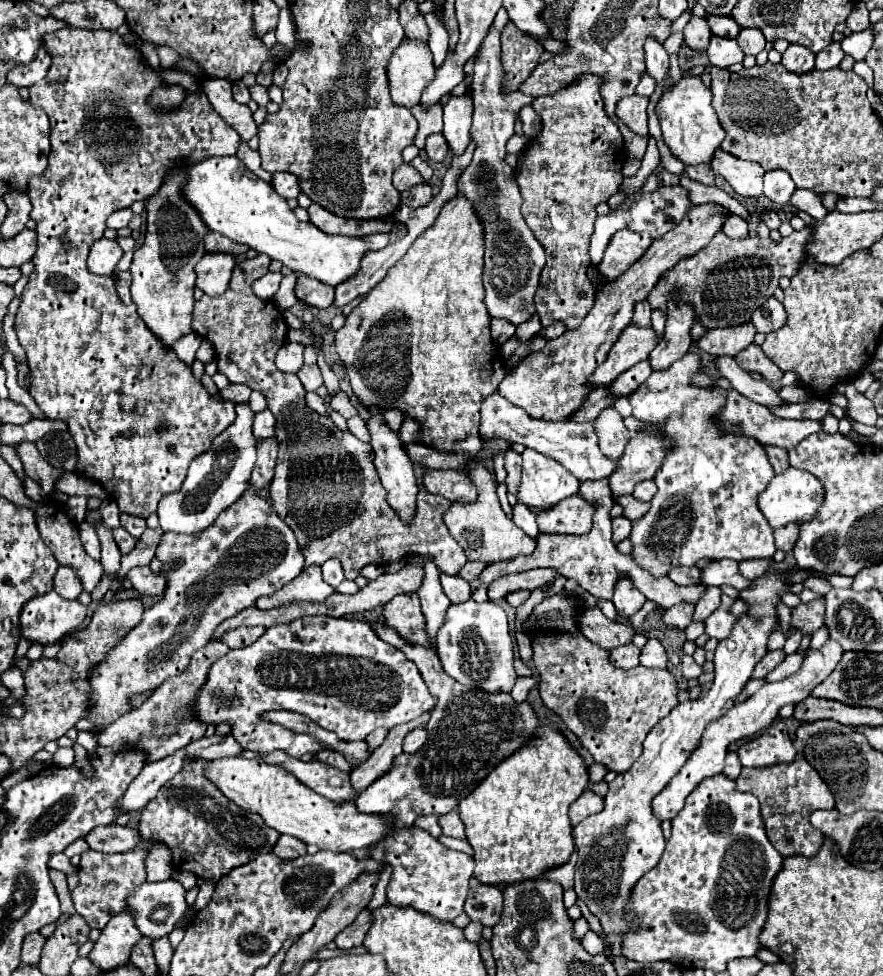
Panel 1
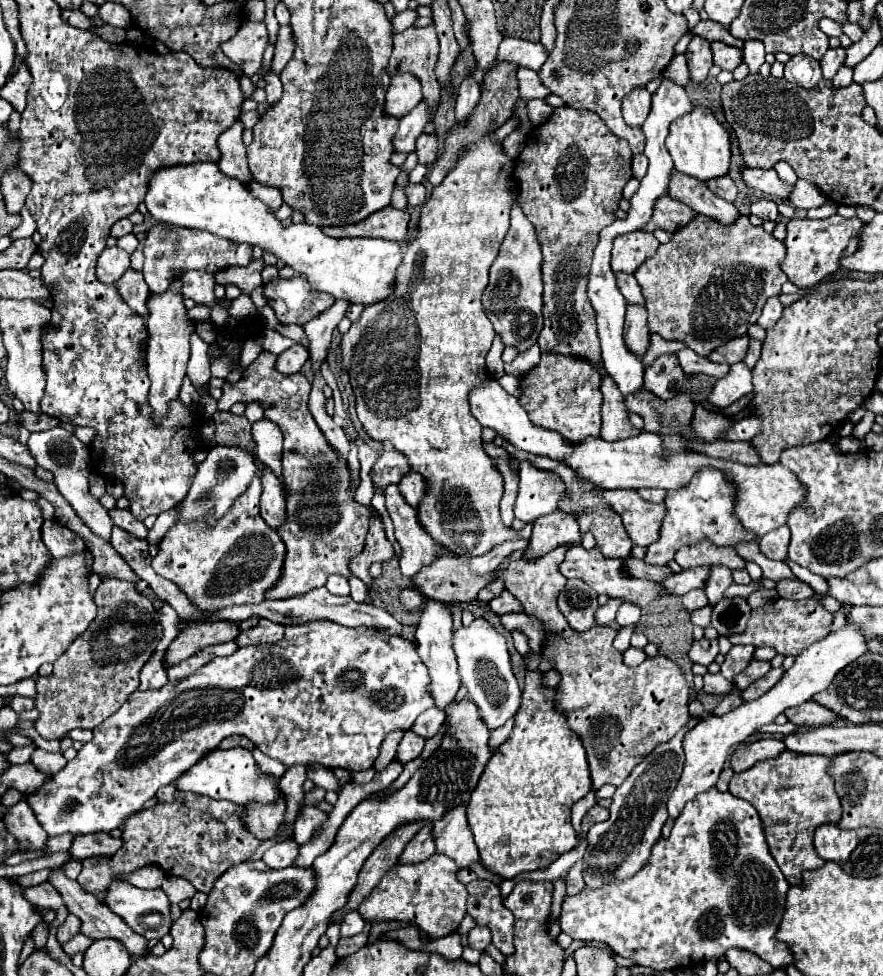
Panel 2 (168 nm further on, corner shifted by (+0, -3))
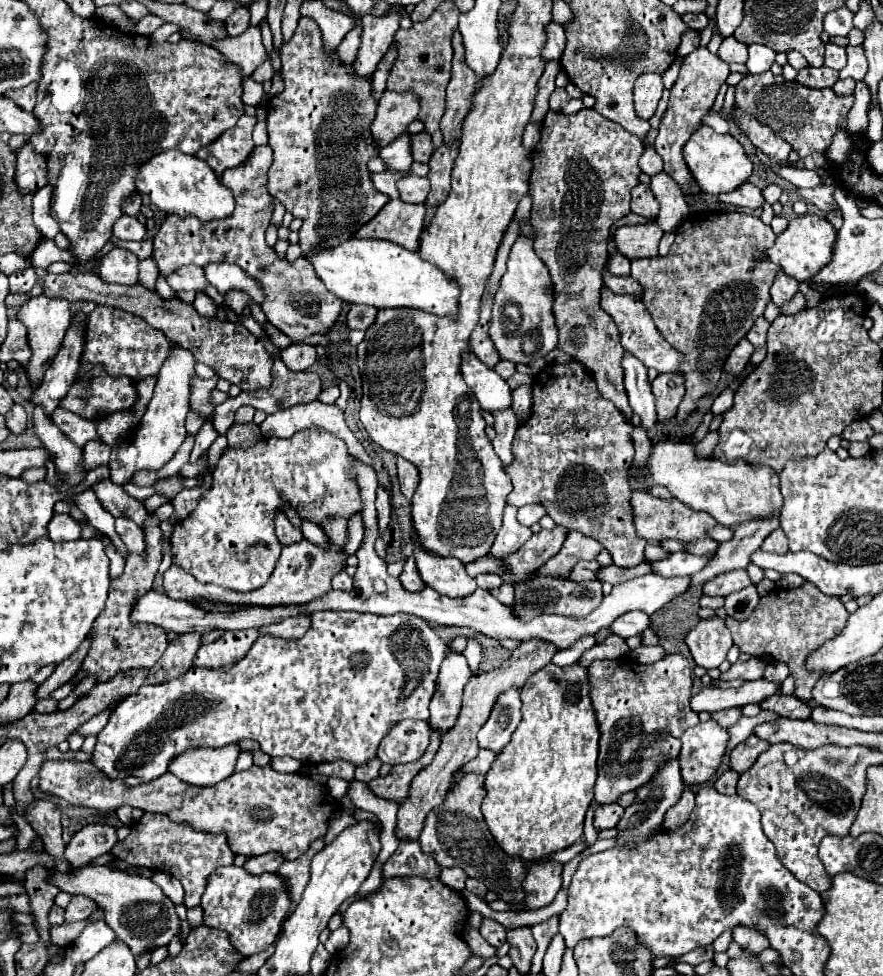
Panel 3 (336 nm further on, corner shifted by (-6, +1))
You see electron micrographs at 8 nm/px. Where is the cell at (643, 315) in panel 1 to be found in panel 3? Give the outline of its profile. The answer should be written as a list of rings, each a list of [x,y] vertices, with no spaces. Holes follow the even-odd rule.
[[[621,253],[609,257],[609,271],[611,271],[613,275],[623,275],[623,277],[627,277],[627,275],[629,275],[629,259],[623,257]]]

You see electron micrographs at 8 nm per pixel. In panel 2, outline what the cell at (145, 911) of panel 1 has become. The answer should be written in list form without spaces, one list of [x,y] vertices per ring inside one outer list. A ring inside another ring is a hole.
[[[113,881],[109,887],[107,887],[107,895],[105,895],[105,905],[115,913],[119,915],[135,933],[143,935],[147,941],[149,939],[157,939],[157,937],[163,937],[169,933],[169,927],[171,927],[171,919],[169,919],[169,911],[171,911],[171,905],[169,905],[169,899],[167,895],[163,893],[163,889],[137,889],[133,885],[129,885],[127,881]]]

